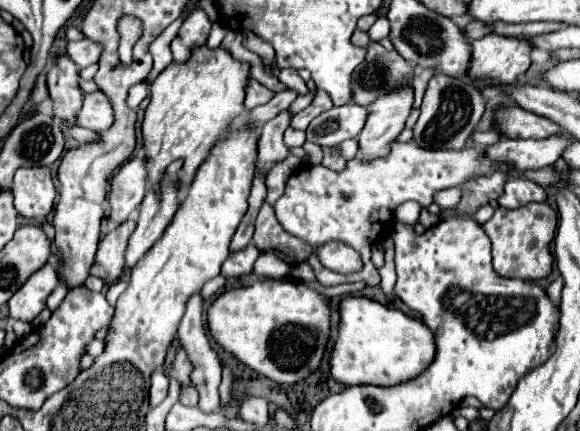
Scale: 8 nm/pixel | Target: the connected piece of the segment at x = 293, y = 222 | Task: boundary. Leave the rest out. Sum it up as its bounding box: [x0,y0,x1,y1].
[274,141,510,287]

